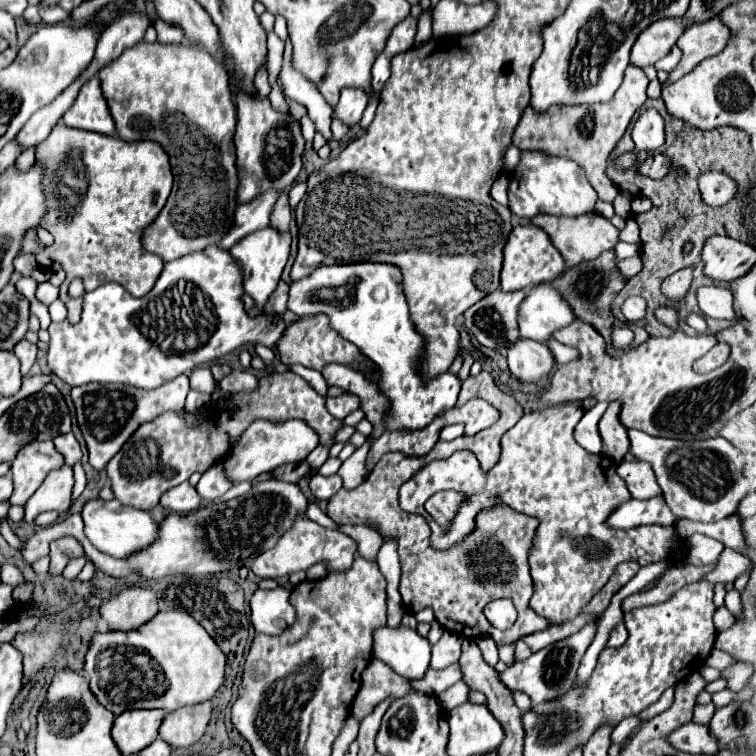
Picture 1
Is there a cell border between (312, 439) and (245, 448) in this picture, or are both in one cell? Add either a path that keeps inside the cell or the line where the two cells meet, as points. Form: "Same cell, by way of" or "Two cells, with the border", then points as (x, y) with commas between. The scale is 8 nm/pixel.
Same cell, by way of (278, 448)

